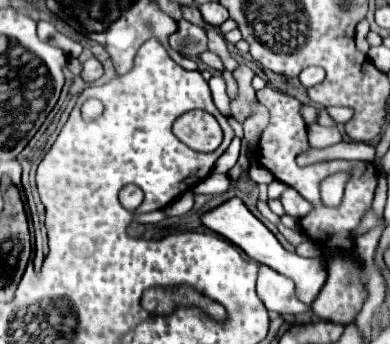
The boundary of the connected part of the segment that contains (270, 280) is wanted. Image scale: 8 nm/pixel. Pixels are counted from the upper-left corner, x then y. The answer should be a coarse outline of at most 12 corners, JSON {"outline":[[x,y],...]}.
{"outline":[[266,265],[256,291],[268,311],[298,315],[310,309],[296,299],[294,283]]}

